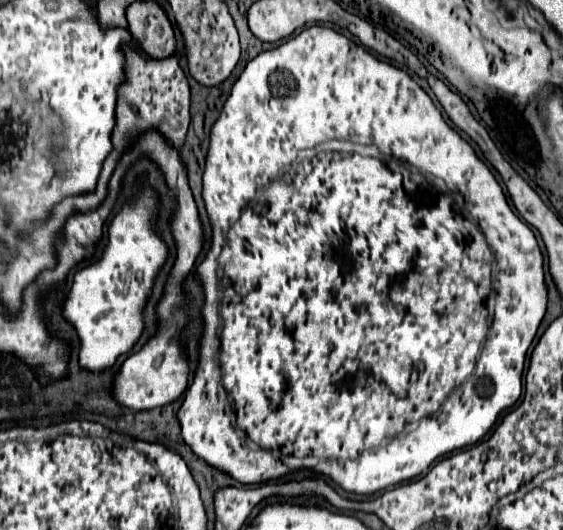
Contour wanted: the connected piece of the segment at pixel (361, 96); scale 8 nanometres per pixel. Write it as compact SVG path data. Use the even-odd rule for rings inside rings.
M310 26L310 28L306 28L306 30L302 30L302 32L300 32L300 34L298 34L298 36L294 36L294 38L292 38L292 40L288 40L288 41L286 41L286 42L285 42L285 43L283 43L283 44L282 44L282 46L279 46L279 47L276 47L276 48L274 48L274 50L268 50L268 52L262 52L262 54L260 54L260 56L256 56L256 60L250 60L250 62L248 62L248 64L246 64L246 68L244 68L244 70L242 70L242 74L240 74L240 78L238 78L238 82L236 82L236 84L234 84L234 88L232 88L232 94L230 94L230 98L228 98L228 100L226 100L226 104L224 104L224 108L222 108L222 114L220 114L220 118L218 118L218 122L216 122L216 124L214 124L214 128L212 128L212 134L210 134L210 148L208 148L208 156L206 156L206 168L204 168L204 178L202 178L202 182L204 182L204 202L206 202L206 210L208 210L208 216L210 216L210 222L212 222L212 248L210 248L210 252L208 252L208 254L206 254L206 258L204 258L204 262L202 262L202 264L200 264L200 266L198 266L198 276L200 276L200 278L202 278L202 282L204 282L204 292L206 292L206 304L204 304L204 308L202 308L202 314L204 314L204 322L206 322L206 330L204 330L204 338L202 338L202 358L200 358L200 360L202 360L202 362L200 362L200 366L198 366L198 370L196 370L196 376L194 376L194 382L192 382L192 384L190 384L190 388L188 388L188 392L186 392L186 396L184 396L184 402L182 402L182 408L180 408L180 412L178 412L178 420L180 420L180 426L182 426L182 438L184 438L184 442L186 442L186 444L188 444L188 446L190 446L190 448L192 448L192 450L194 450L194 454L196 454L196 456L200 456L200 458L204 458L204 460L206 460L206 462L208 462L208 464L212 464L212 466L214 466L214 468L218 468L218 470L222 470L222 472L228 472L228 474L230 474L230 476L232 476L232 478L234 478L234 480L238 480L238 482L242 482L242 484L260 484L260 482L266 482L266 480L272 480L272 478L280 478L280 476L282 476L282 474L286 474L286 472L290 472L290 468L288 468L288 466L286 466L286 464L284 464L284 462L282 462L282 458L284 458L284 456L296 456L296 458L306 458L306 456L314 456L314 458L318 458L318 460L316 460L316 462L314 462L314 470L316 470L316 472L320 472L320 474L326 474L326 476L330 476L330 478L332 478L332 480L334 480L334 482L336 482L336 484L340 484L340 486L342 486L342 488L344 488L344 490L346 490L346 492L356 492L356 494L372 494L372 492L378 492L378 490L384 490L384 488L388 488L388 486L394 486L394 484L398 484L398 482L402 482L402 480L408 480L408 478L414 478L414 476L418 476L418 474L420 474L420 472L424 472L424 470L426 470L426 468L428 468L428 466L430 466L430 464L432 464L432 462L434 462L434 460L436 460L436 458L440 458L440 456L444 456L444 454L448 454L448 452L452 452L452 450L458 450L458 448L466 448L466 446L472 446L472 444L476 444L476 442L478 442L478 440L480 440L480 438L482 438L482 436L484 436L484 434L486 434L486 432L488 432L488 430L490 430L490 428L492 428L492 424L494 424L494 422L496 422L496 418L498 418L498 414L500 414L500 412L502 412L502 410L506 410L506 408L510 408L510 406L512 406L512 404L514 404L514 402L516 402L516 400L518 400L518 398L520 398L520 394L522 394L522 370L524 370L524 360L526 360L526 352L528 352L528 348L530 348L530 344L532 344L532 340L534 340L534 336L536 336L536 330L538 330L538 326L540 326L540 322L542 322L542 318L544 318L544 312L546 312L546 284L544 284L544 268L542 268L542 264L544 264L544 260L542 260L542 254L540 254L540 248L538 248L538 242L536 242L536 238L534 238L534 232L532 232L532 230L530 230L530 226L528 226L528 224L524 224L524 222L522 222L522 220L520 220L520 218L518 218L518 216L516 216L516 214L514 214L514 212L512 212L512 208L510 208L510 206L508 206L508 202L506 202L506 196L504 196L504 192L502 192L502 188L500 188L500 184L498 184L498 182L496 182L496 178L494 178L494 174L492 174L492 172L490 172L490 168L488 168L488 166L486 166L486 164L484 164L484 162L482 162L482 160L480 160L480 158L478 158L478 156L476 156L476 152L474 152L474 148L472 148L472 146L470 146L470 144L468 144L468 142L466 142L466 140L464 140L464 138L462 138L462 136L460 136L460 134L458 134L458 132L456 132L456 130L454 130L454 128L450 128L450 126L448 126L448 124L446 124L446 122L444 122L444 120L442 120L442 114L440 114L440 110L438 110L438 108L436 108L436 106L434 106L434 102L432 102L432 100L430 100L430 96L428 96L428 94L426 94L426 92L424 92L424 90L422 90L422 88L420 88L420 86L418 86L418 84L416 84L416 82L414 82L414 80L412 80L412 78L410 78L410 76L408 76L408 74L406 74L406 72L404 72L404 70L400 70L400 68L396 68L396 66L392 66L392 64L388 64L388 62L382 62L382 60L378 60L378 58L376 58L376 56L372 56L372 54L370 54L370 52L366 52L366 50L364 50L364 48L362 48L362 46L360 46L360 44L356 44L356 42L352 42L352 40L350 40L350 38L346 38L346 36L344 36L344 34L338 34L338 32L334 32L334 30L332 30L332 28L324 28L324 26ZM350 130L382 130L382 134L388 134L388 138L390 138L390 130L400 130L400 150L398 150L398 152L400 152L400 158L402 158L402 156L406 156L406 158L408 158L408 160L406 160L406 162L408 162L408 164L410 164L410 166L414 166L414 168L416 168L416 170L418 170L418 172L420 172L420 174L424 174L424 176L426 176L426 174L430 174L430 176L436 176L436 178L440 178L440 180L444 180L444 184L446 184L446 186L448 186L448 190L450 190L450 192L452 192L452 194L460 194L460 196L462 196L462 198L464 198L464 204L468 204L468 214L470 214L470 216L472 216L472 220L468 220L468 218L466 218L466 216L458 216L458 214L456 214L456 212L454 212L454 210L452 210L452 198L450 198L450 196L444 196L444 198L440 198L440 196L426 196L426 198L422 198L422 200L416 200L416 202L404 202L404 204L402 204L402 202L392 202L392 170L390 170L390 168L388 168L388 166L386 166L386 164L384 164L384 162L380 162L380 160L376 160L376 158L379 158L379 159L381 159L381 160L384 160L384 157L383 157L383 156L382 156L382 155L381 155L381 153L382 153L382 154L383 154L383 155L385 155L385 156L386 156L386 148L376 148L376 146L374 146L374 145L368 145L368 146L356 146L356 145L354 145L354 144L352 144L352 143L351 143L351 142L349 142L349 141L348 141L348 140L330 140L330 141L326 141L326 140L328 140L328 138L350 138ZM298 150L302 150L302 151L301 151L301 152L300 152L300 153L299 153L299 157L298 157L298 159L297 159L297 161L296 161L296 162L295 162L295 163L294 163L294 167L296 167L296 166L297 166L297 165L298 165L298 164L299 164L299 163L301 163L301 161L302 161L302 160L303 160L303 159L304 159L304 158L312 158L312 160L304 160L304 162L302 162L302 164L300 164L300 168L298 168L298 170L292 170L292 168L290 168L290 166L291 166L291 164L292 164L292 162L294 162L294 160L296 160L296 154L298 154ZM272 180L274 180L274 182L272 182L272 184L270 184L270 186L268 186L268 190L266 190L266 192L264 192L264 194L262 194L262 198L260 198L260 206L256 206L256 208L248 208L248 210L244 210L244 214L242 214L242 218L240 218L240 220L238 220L238 222L236 222L236 224L234 224L234 226L232 226L232 228L230 228L230 232L228 232L228 244L227 244L227 241L226 241L226 236L225 236L225 235L224 235L224 234L223 234L223 232L224 232L224 228L220 228L220 224L216 224L216 220L220 220L220 216L228 216L228 209L229 209L229 212L231 212L231 214L232 214L232 215L240 215L240 214L241 214L241 212L242 212L242 211L243 211L243 208L245 208L245 207L247 207L247 205L248 205L248 204L249 204L249 203L250 203L250 202L251 202L251 200L252 200L252 196L256 196L256 188L262 188L262 186L264 186L264 184L269 184L269 183L270 183L270 182L271 182L271 181L272 181ZM426 202L428 202L428 204L430 204L430 202L434 202L434 206L436 206L436 208L432 208L432 212L434 212L434 216L436 216L436 218L434 218L434 220L436 220L436 222L434 222L434 230L430 230L430 232L434 232L434 236L430 236L430 234L428 234L428 230L426 230ZM218 256L220 256L220 260L224 260L224 272L226 272L226 278L224 278L224 286L222 286L222 308L220 308L220 279L221 279L221 275L220 275L220 273L221 273L221 272L220 272L220 268L219 268L219 264L218 264L218 261L217 261L217 260L218 260ZM220 310L222 310L222 320L224 320L224 330L222 330L222 346L220 346ZM220 362L222 362L222 384L224 384L224 388L226 388L226 394L228 394L228 400L230 400L230 402L228 402L228 400L226 400L226 398L224 398L224 396L222 396L222 394L218 394L218 388L220 388ZM248 442L254 442L254 444L258 444L258 446L256 446L256 448L248 448Z

